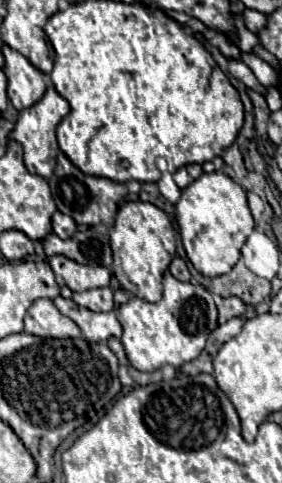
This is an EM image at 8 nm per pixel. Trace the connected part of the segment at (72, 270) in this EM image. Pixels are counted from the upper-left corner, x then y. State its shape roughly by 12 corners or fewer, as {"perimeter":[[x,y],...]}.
{"perimeter":[[65,256],[49,260],[57,284],[71,290],[109,286],[105,266],[77,264]]}

